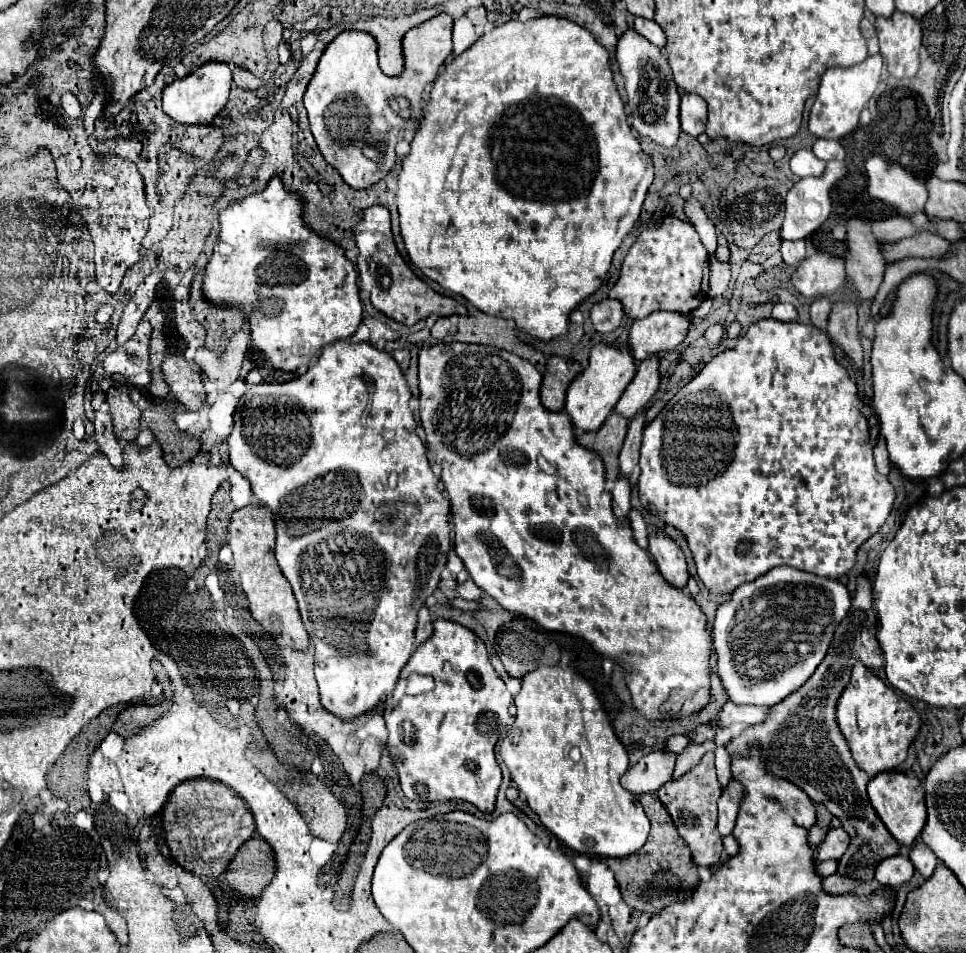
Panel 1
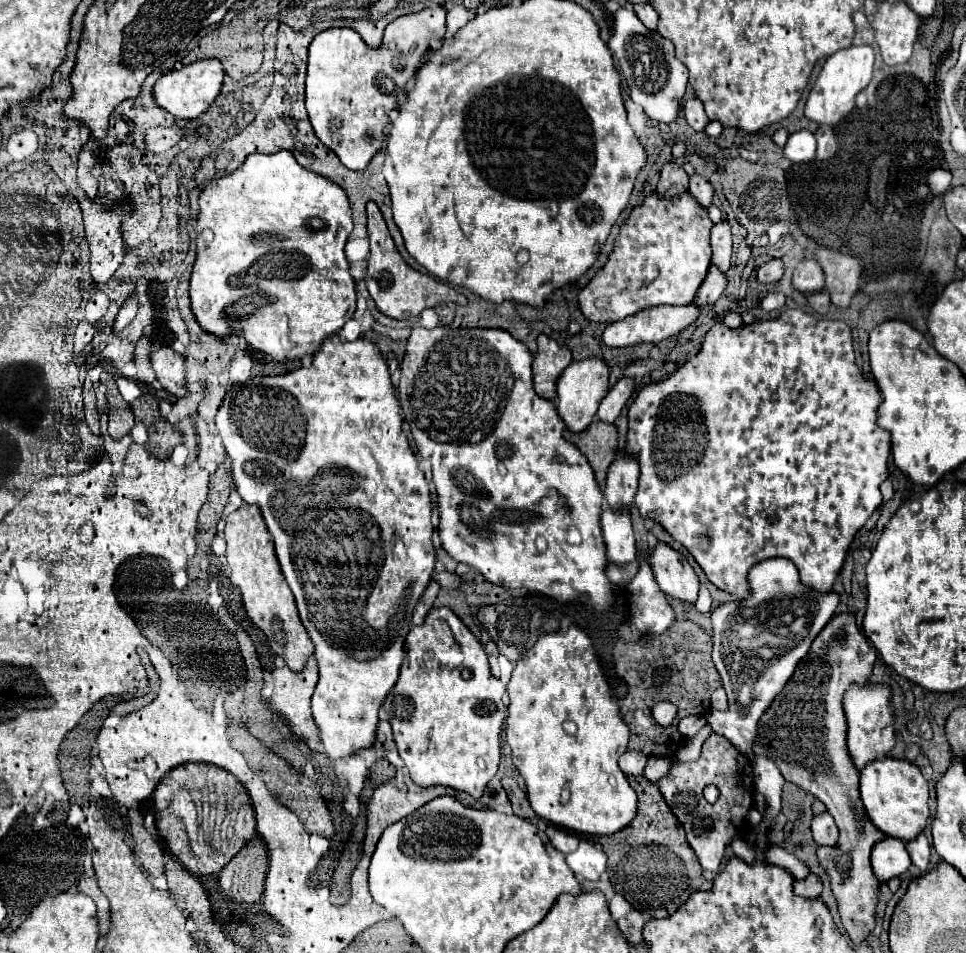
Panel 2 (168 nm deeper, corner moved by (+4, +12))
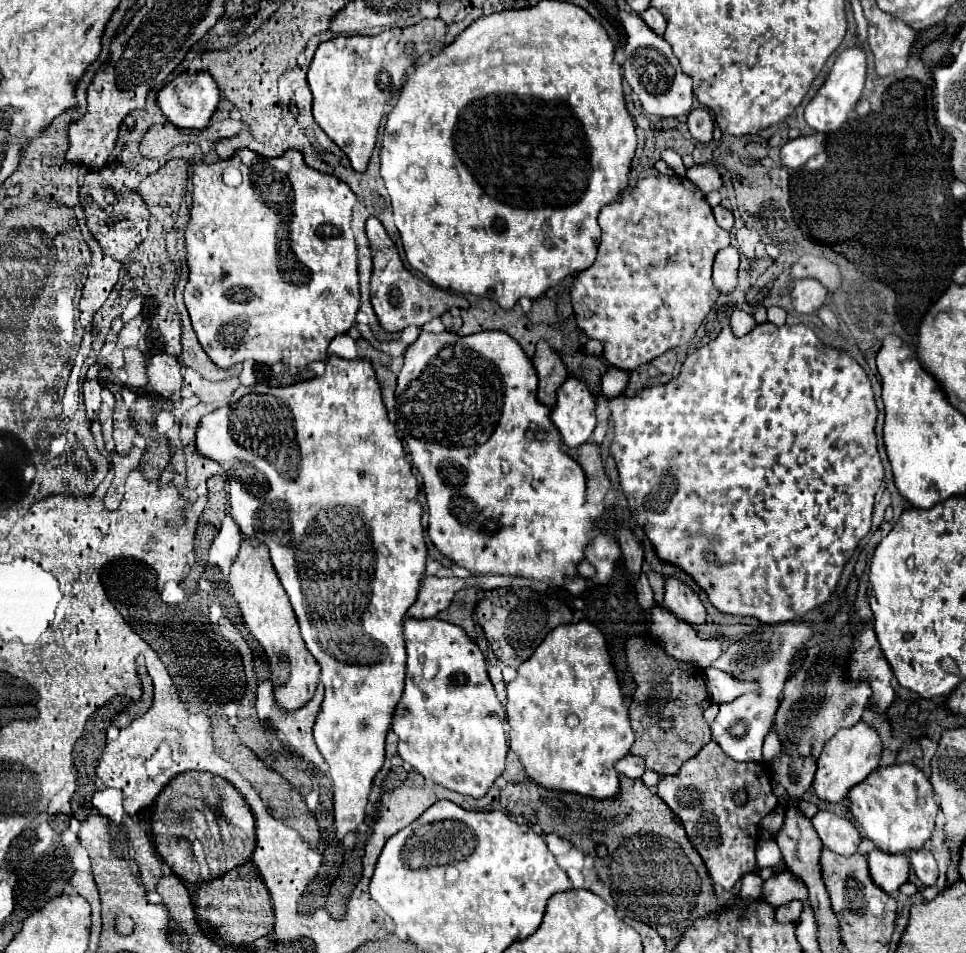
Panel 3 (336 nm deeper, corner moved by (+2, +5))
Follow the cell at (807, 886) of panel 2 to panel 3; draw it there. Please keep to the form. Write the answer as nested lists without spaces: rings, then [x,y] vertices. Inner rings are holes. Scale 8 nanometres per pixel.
[[[792,900],[792,902],[776,908],[776,918],[778,918],[778,922],[798,922],[802,910],[804,910],[802,900]]]

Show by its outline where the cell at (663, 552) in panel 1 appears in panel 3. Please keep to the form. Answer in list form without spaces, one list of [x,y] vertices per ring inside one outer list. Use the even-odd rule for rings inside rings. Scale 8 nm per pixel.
[[[666,578],[664,606],[672,614],[676,614],[676,618],[686,620],[690,624],[700,624],[706,620],[706,608],[700,596],[678,578]]]

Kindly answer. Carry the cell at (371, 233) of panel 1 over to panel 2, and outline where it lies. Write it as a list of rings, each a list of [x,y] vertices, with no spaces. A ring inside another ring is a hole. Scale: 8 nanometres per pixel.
[[[368,203],[368,237],[370,237],[370,259],[368,259],[368,291],[374,299],[380,313],[392,317],[392,319],[412,319],[418,317],[424,309],[436,307],[440,303],[458,303],[466,305],[466,297],[458,291],[454,291],[450,285],[436,281],[428,273],[414,271],[398,253],[388,227],[382,219],[382,213],[376,203]]]

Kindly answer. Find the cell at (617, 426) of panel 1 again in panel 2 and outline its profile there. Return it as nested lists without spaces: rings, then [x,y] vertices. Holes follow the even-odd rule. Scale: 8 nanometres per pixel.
[[[594,421],[586,431],[582,433],[572,433],[572,431],[564,431],[564,439],[574,443],[588,459],[588,463],[592,465],[594,473],[596,473],[596,481],[600,487],[604,487],[606,483],[606,473],[610,463],[616,457],[616,449],[618,449],[618,433],[616,433],[616,425],[612,423],[602,423],[602,421]]]

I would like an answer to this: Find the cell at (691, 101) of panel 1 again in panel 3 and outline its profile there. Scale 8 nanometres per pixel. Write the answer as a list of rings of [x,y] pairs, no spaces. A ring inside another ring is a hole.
[[[696,108],[688,114],[688,128],[690,134],[698,140],[698,142],[710,142],[712,140],[712,130],[714,130],[714,122],[712,116],[706,108]]]

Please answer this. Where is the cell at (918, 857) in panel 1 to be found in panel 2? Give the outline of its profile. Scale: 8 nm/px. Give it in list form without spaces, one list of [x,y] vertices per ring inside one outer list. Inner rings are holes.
[[[918,835],[918,839],[914,841],[908,841],[906,843],[906,849],[910,853],[910,859],[912,863],[920,869],[920,871],[926,871],[928,869],[928,863],[930,863],[930,843],[926,839],[926,835]]]

